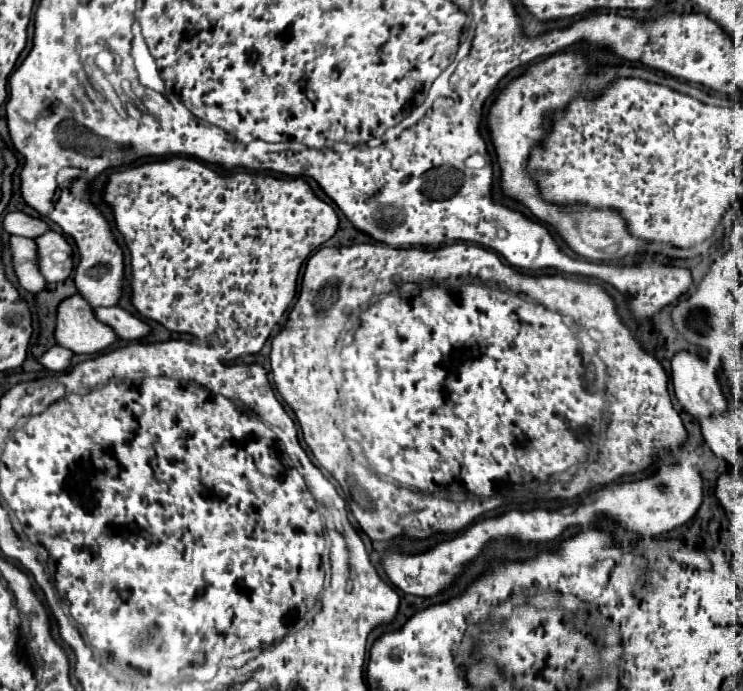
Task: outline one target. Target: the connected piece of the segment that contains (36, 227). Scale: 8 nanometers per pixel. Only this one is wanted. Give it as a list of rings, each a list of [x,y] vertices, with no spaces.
[[[13,211],[13,213],[5,213],[3,217],[3,229],[9,235],[21,235],[21,237],[29,237],[35,239],[37,235],[43,235],[45,231],[49,231],[47,223],[41,219],[33,219],[21,211]]]

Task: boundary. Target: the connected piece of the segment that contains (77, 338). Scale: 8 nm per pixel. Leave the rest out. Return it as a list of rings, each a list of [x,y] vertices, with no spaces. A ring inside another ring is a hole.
[[[71,295],[57,305],[53,337],[57,345],[87,355],[103,353],[117,341],[111,327],[93,319],[93,309],[89,309],[81,295]]]

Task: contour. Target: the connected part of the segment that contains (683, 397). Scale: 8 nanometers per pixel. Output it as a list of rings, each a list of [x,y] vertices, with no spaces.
[[[681,351],[673,357],[671,361],[671,377],[673,377],[673,389],[675,389],[675,397],[681,405],[681,409],[685,413],[689,413],[691,417],[695,419],[707,419],[711,415],[723,415],[727,411],[727,399],[719,387],[719,381],[717,381],[717,375],[711,367],[709,361],[693,355],[693,353],[687,353],[687,351]]]

